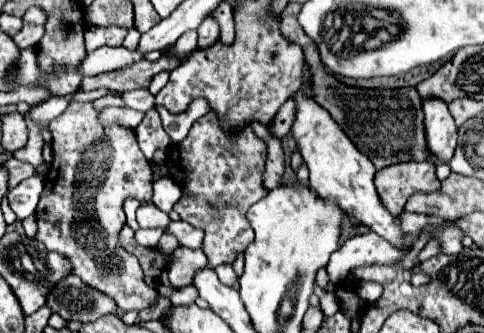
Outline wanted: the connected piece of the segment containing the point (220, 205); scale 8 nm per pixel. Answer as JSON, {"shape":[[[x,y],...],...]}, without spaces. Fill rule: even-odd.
{"shape":[[[210,112],[196,120],[180,144],[168,148],[164,164],[168,166],[170,178],[182,188],[182,198],[174,204],[174,210],[182,220],[192,226],[202,226],[206,232],[202,250],[208,256],[208,268],[232,264],[254,238],[252,226],[246,218],[248,208],[268,194],[262,186],[266,144],[250,126],[236,128],[236,132],[224,132],[216,120],[216,112]]]}

